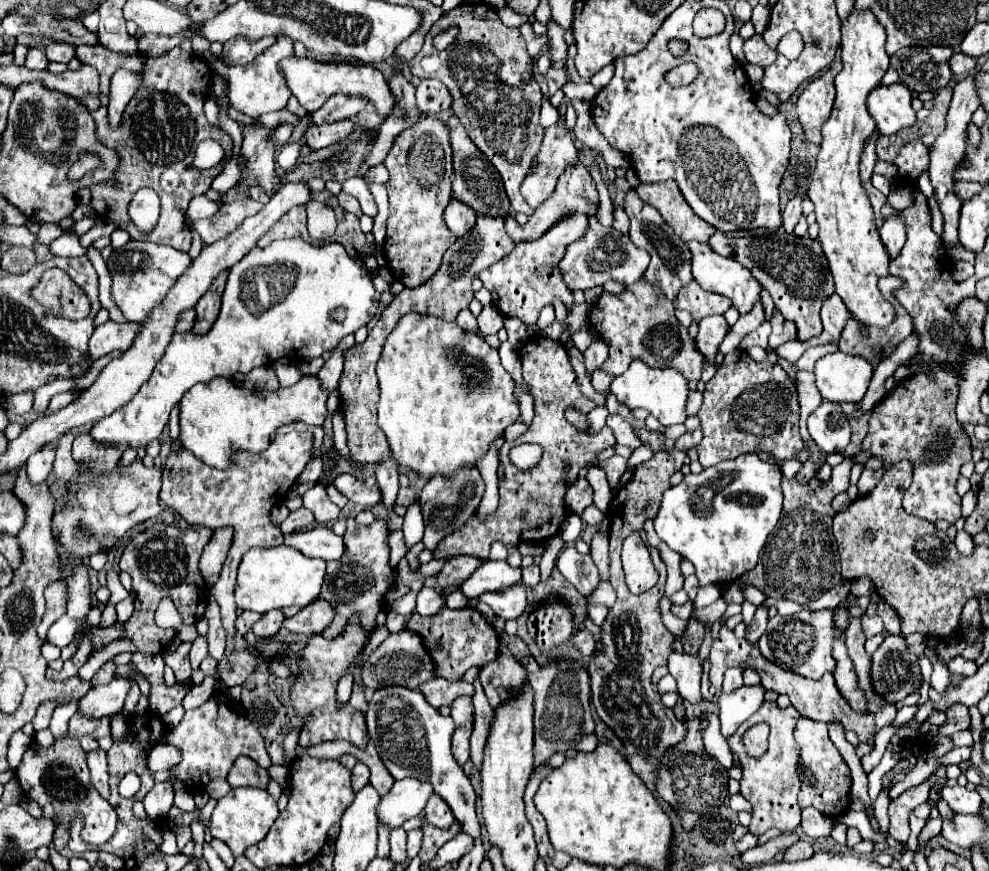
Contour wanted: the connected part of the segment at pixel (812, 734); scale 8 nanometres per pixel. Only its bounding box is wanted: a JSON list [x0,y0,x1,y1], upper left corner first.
[795,718,851,816]

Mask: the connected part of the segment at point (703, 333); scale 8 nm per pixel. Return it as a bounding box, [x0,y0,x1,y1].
[697,316,727,362]

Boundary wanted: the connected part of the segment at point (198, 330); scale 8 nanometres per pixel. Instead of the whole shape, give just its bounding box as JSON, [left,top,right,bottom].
[193,272,227,334]

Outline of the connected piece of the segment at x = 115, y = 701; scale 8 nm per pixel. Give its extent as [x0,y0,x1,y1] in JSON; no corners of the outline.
[79,678,131,718]

